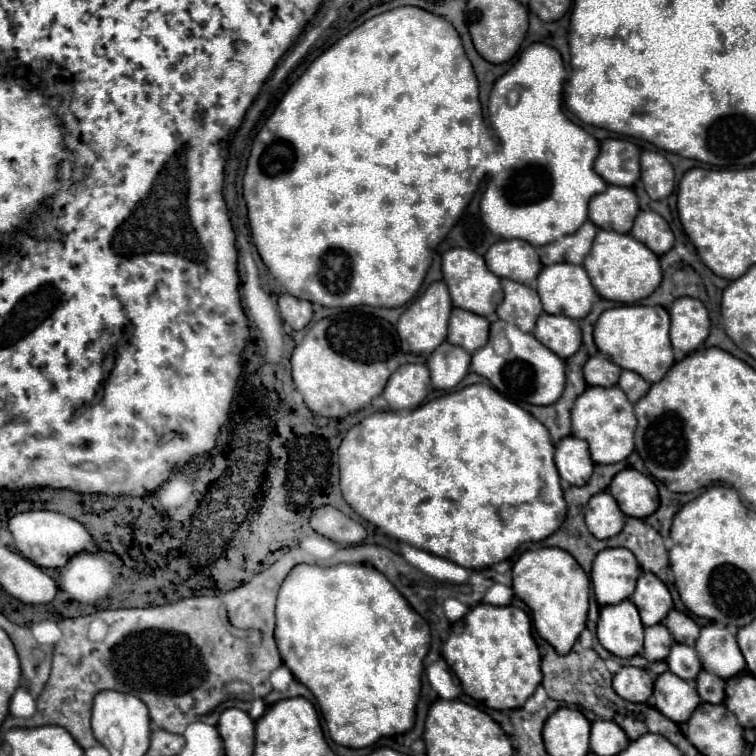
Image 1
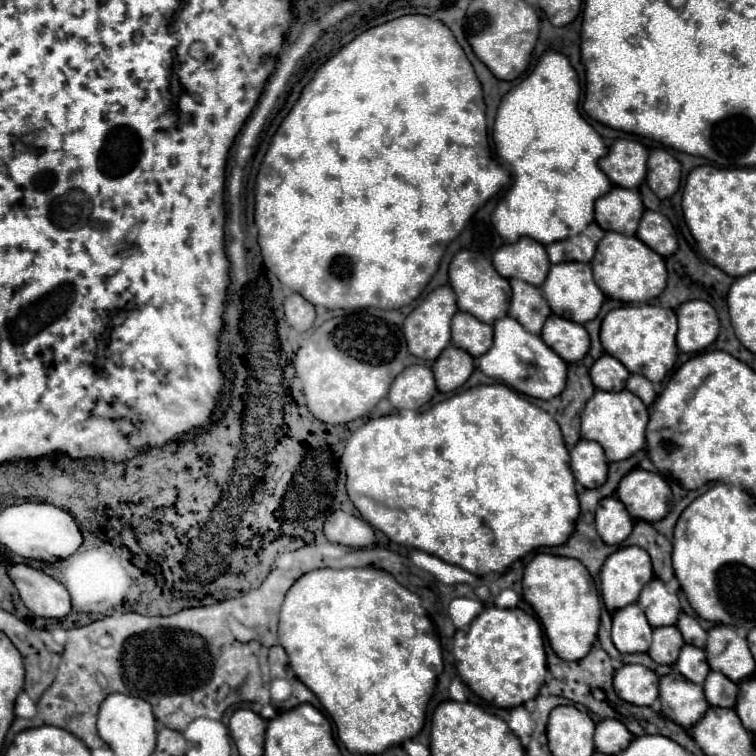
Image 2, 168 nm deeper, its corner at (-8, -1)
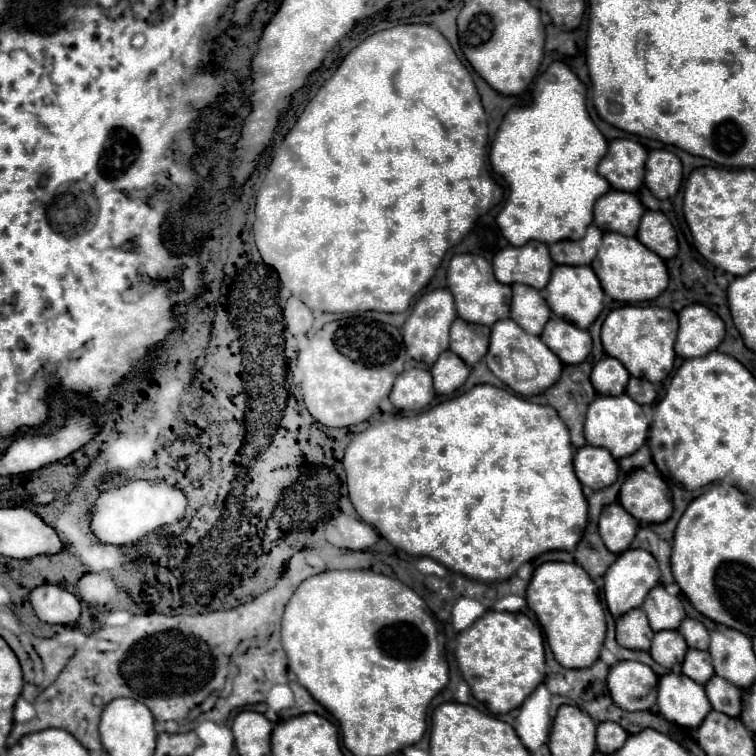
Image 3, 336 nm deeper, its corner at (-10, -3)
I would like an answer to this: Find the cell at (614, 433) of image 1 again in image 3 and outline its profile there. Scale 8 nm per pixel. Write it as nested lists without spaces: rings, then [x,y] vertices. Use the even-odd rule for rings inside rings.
[[[626,393],[618,395],[618,397],[608,397],[608,395],[598,395],[586,413],[586,423],[584,423],[584,435],[588,445],[596,445],[596,447],[604,447],[610,451],[610,455],[614,459],[622,459],[628,457],[632,453],[636,453],[648,439],[648,419],[642,413],[642,407]]]

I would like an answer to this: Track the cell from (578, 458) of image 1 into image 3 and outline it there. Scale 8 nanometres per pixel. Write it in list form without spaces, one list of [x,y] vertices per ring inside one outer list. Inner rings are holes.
[[[584,445],[580,451],[576,451],[574,471],[582,485],[590,489],[604,489],[616,481],[618,463],[612,459],[608,449]]]

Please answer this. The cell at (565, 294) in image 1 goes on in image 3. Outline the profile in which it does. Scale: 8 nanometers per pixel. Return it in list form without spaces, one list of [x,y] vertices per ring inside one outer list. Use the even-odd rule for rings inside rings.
[[[556,265],[552,271],[552,277],[544,289],[544,299],[550,305],[552,313],[560,319],[568,319],[580,329],[588,329],[590,323],[600,315],[602,311],[602,299],[604,291],[600,287],[600,281],[592,267],[582,265],[582,267],[572,267],[572,265]]]

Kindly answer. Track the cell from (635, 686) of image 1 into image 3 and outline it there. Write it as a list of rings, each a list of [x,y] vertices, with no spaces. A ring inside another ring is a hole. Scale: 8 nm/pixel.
[[[618,661],[610,667],[608,689],[612,701],[624,711],[648,711],[656,705],[658,677],[638,661]]]

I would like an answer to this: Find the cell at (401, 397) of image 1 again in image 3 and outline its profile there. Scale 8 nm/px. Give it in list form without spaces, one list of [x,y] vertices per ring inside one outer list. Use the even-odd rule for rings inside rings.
[[[410,369],[398,375],[390,393],[390,401],[396,409],[420,411],[434,399],[434,395],[432,375],[426,369]]]

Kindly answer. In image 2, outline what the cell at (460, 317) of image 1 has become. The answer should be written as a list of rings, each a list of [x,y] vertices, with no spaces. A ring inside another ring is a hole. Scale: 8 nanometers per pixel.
[[[458,311],[452,319],[452,345],[458,349],[464,349],[472,357],[484,355],[492,345],[494,333],[492,325],[486,325],[478,321],[476,317],[470,317],[468,313]]]

